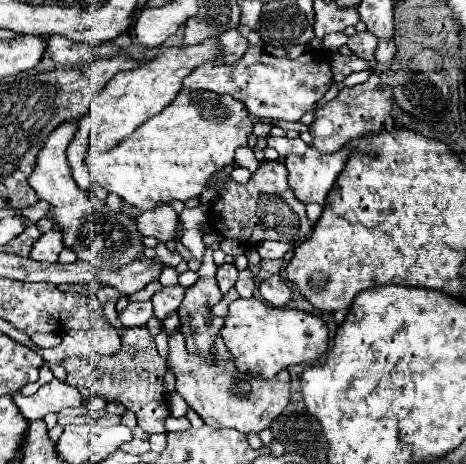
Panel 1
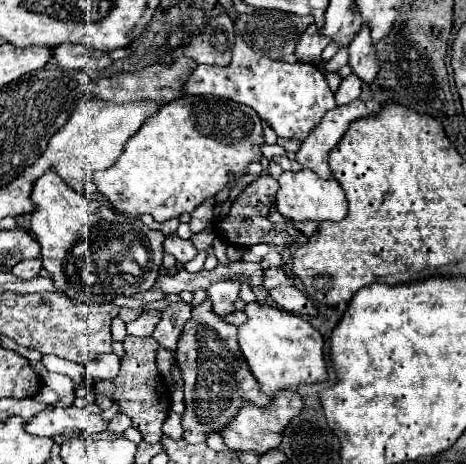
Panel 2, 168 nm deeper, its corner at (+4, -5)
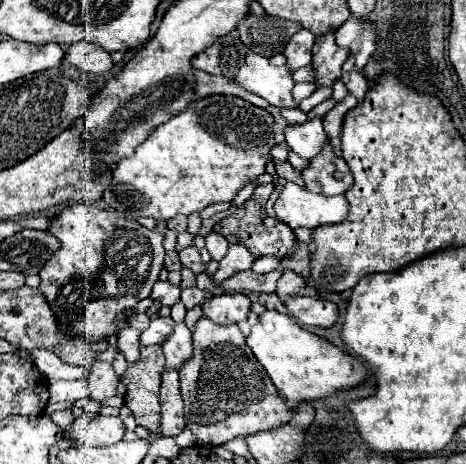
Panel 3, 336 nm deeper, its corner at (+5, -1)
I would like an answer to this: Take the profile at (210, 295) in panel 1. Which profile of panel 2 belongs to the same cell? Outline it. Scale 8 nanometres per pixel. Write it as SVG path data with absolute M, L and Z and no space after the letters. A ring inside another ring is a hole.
M207 299L201 305L193 307L191 319L181 331L175 357L179 361L185 381L187 411L181 417L181 423L183 439L187 443L203 443L207 433L221 431L221 427L229 423L243 401L253 401L259 407L265 407L271 401L269 395L259 395L257 381L251 375L237 345L237 327L223 323L223 319L213 313Z

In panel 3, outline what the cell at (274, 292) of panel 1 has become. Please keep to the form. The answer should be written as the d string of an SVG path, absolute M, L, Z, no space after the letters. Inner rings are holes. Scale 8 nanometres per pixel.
M294 297L294 299L286 299L284 305L288 313L306 327L328 329L338 319L338 305L332 301L314 299L314 297Z

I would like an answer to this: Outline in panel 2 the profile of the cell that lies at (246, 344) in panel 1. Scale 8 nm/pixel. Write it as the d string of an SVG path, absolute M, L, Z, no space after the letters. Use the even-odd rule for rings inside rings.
M259 303L245 305L243 313L247 321L239 325L239 347L257 379L261 393L273 395L277 389L297 387L301 383L325 381L327 369L323 361L321 333L301 315L281 311L277 307L267 307Z

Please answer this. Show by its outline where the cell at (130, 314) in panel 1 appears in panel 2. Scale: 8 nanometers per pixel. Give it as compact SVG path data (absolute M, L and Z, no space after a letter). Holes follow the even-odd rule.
M143 311L135 321L127 323L127 333L135 337L149 337L159 321L159 311Z

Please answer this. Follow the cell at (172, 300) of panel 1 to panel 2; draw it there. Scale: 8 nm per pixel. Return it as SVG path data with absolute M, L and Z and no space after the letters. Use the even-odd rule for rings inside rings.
M177 301L177 303L171 303L165 311L161 311L161 319L153 331L153 339L169 349L169 351L175 351L177 347L177 339L179 339L179 333L185 325L185 321L191 317L191 307L183 301Z

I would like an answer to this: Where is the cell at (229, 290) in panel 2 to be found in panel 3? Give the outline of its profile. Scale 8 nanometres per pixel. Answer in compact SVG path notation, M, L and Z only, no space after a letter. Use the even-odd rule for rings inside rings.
M224 293L206 301L202 313L204 317L212 319L218 325L232 325L248 319L250 307L252 307L250 297L242 293Z

